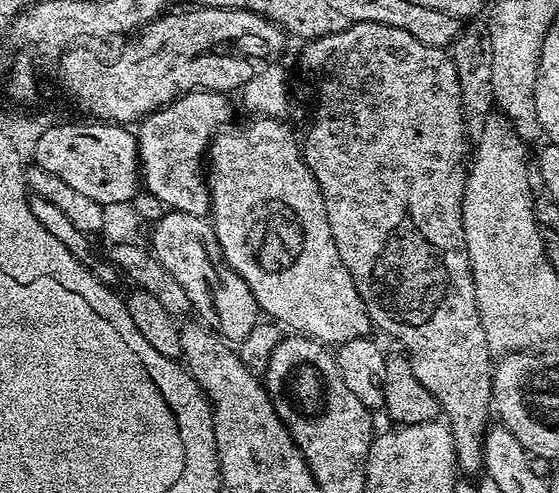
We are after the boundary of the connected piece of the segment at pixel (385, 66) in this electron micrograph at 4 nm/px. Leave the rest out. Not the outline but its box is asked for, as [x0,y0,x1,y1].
[300,22,494,477]

